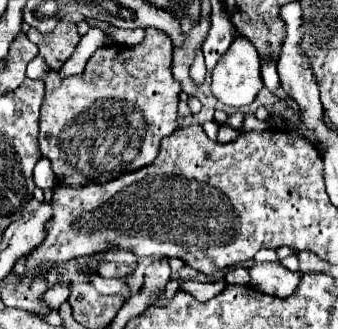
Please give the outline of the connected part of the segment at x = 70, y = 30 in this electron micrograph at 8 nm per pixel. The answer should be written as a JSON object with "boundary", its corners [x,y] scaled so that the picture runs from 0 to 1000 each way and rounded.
{"boundary":[[[178,61],[148,103],[124,103],[107,85],[89,85],[83,116],[112,140],[118,170],[154,213],[178,213],[178,201],[213,170],[237,122],[225,73],[195,61]]]}

